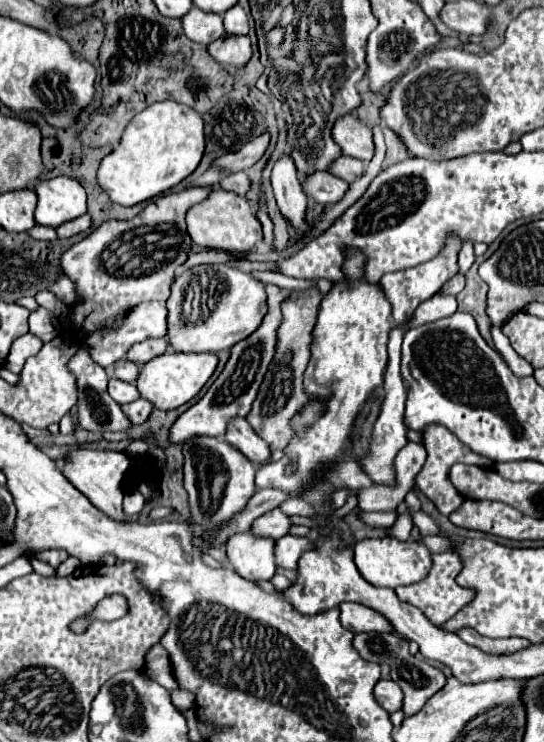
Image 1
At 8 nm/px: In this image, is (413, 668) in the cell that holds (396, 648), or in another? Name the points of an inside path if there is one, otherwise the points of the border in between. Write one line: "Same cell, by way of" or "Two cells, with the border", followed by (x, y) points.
Same cell, by way of (405, 657)

